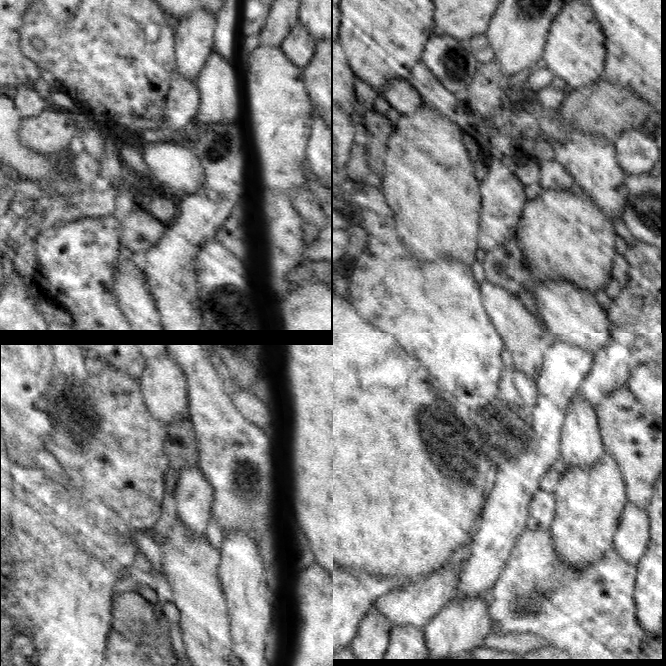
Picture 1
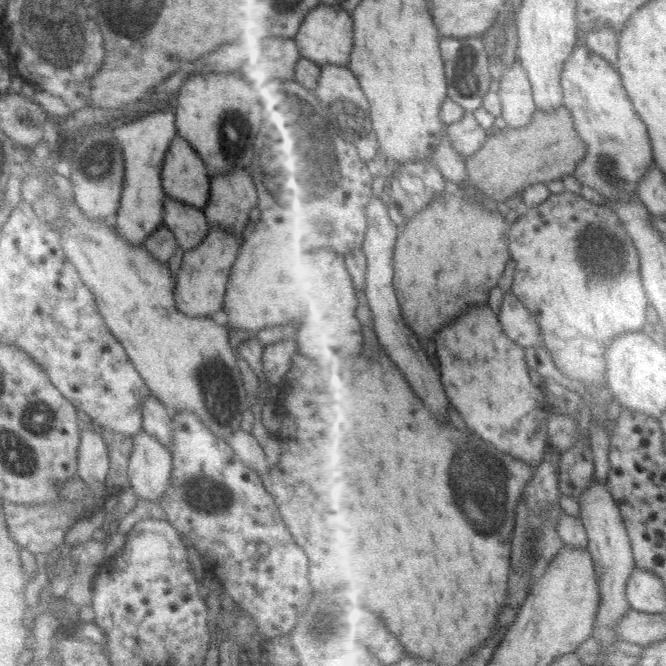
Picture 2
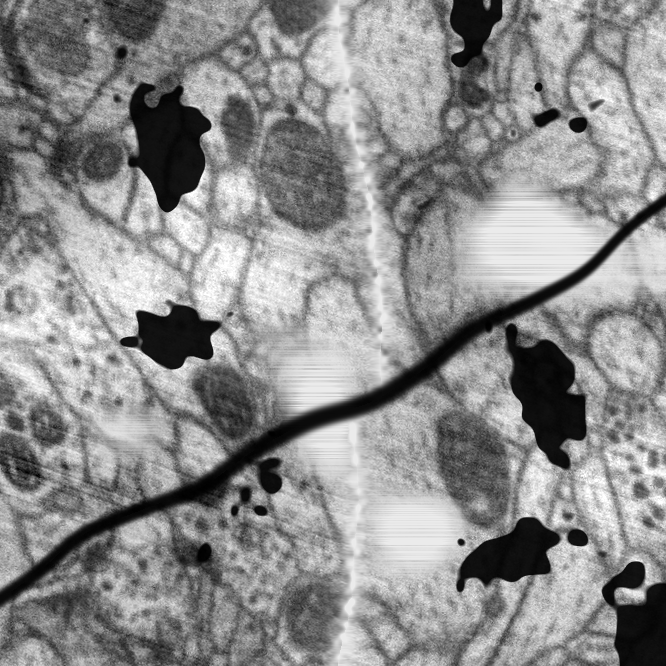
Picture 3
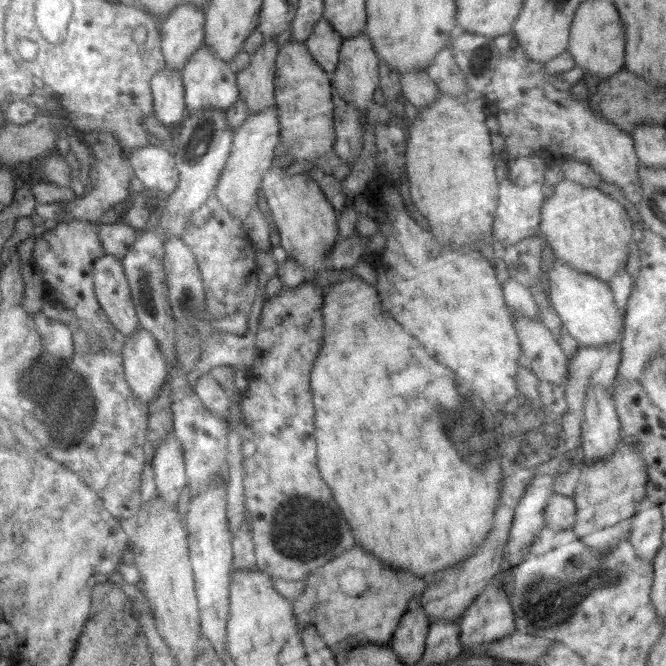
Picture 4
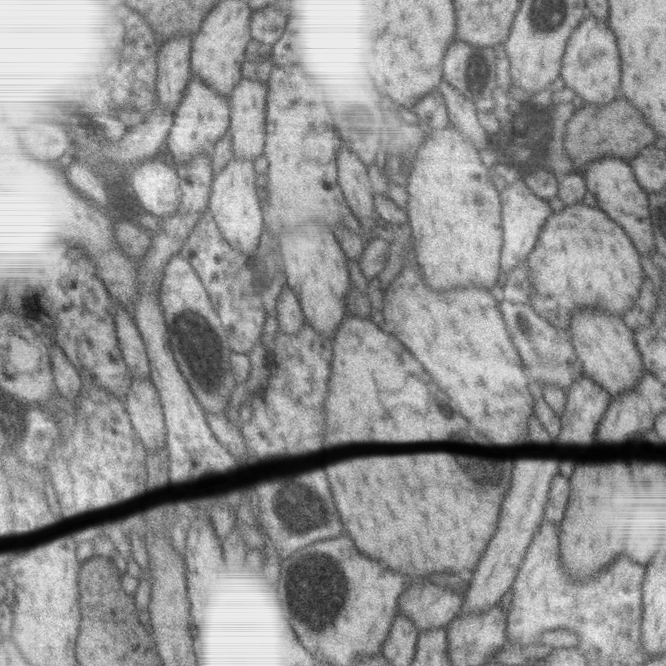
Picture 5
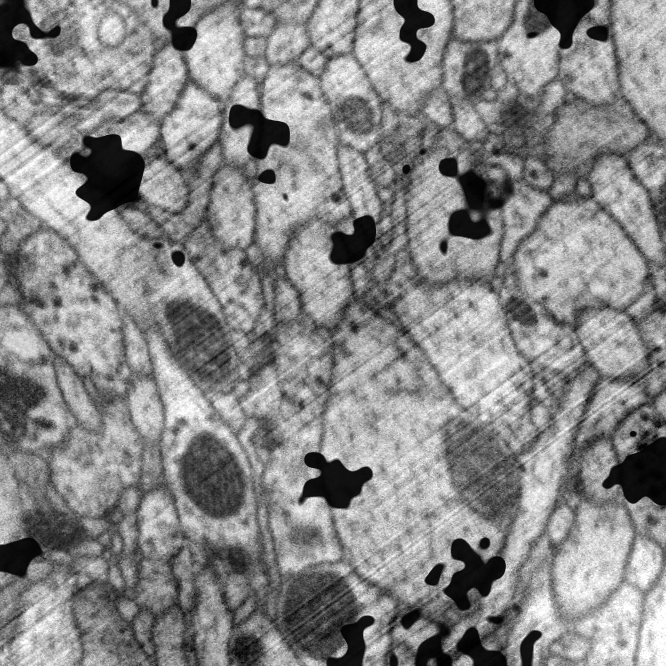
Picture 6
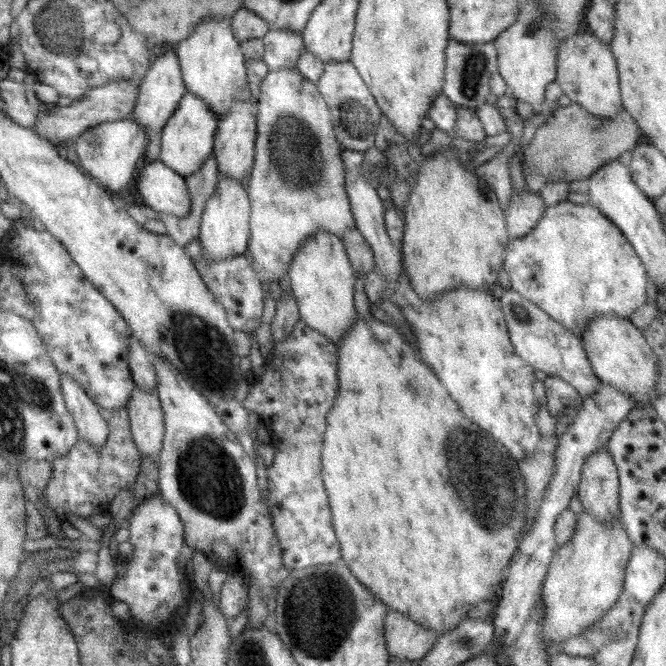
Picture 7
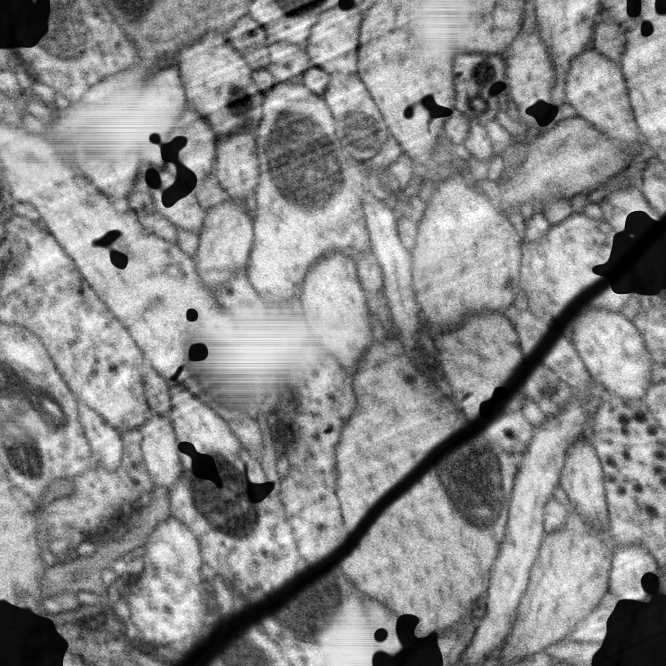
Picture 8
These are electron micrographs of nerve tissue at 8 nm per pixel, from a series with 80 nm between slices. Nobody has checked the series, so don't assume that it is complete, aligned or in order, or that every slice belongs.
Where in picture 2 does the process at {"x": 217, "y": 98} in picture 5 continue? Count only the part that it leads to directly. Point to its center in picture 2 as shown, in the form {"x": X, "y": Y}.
{"x": 184, "y": 178}

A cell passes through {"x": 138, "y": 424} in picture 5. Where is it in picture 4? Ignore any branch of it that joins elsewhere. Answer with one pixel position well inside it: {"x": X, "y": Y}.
{"x": 144, "y": 367}

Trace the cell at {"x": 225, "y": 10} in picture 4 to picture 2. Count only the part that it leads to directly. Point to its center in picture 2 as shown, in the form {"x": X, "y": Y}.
{"x": 216, "y": 115}

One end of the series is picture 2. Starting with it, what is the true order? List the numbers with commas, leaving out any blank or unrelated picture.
2, 3, 8, 7, 6, 5, 1, 4

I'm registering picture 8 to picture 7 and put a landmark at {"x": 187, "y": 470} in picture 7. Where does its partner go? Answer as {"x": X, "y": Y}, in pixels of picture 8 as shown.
{"x": 201, "y": 485}

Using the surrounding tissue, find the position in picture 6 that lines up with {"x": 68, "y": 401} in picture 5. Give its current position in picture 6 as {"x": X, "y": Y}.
{"x": 67, "y": 389}

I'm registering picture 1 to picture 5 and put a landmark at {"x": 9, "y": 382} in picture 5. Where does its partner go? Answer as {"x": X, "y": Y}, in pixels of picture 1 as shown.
{"x": 15, "y": 382}

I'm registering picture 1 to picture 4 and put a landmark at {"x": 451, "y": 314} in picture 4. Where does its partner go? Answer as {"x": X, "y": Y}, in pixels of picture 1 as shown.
{"x": 431, "y": 314}

